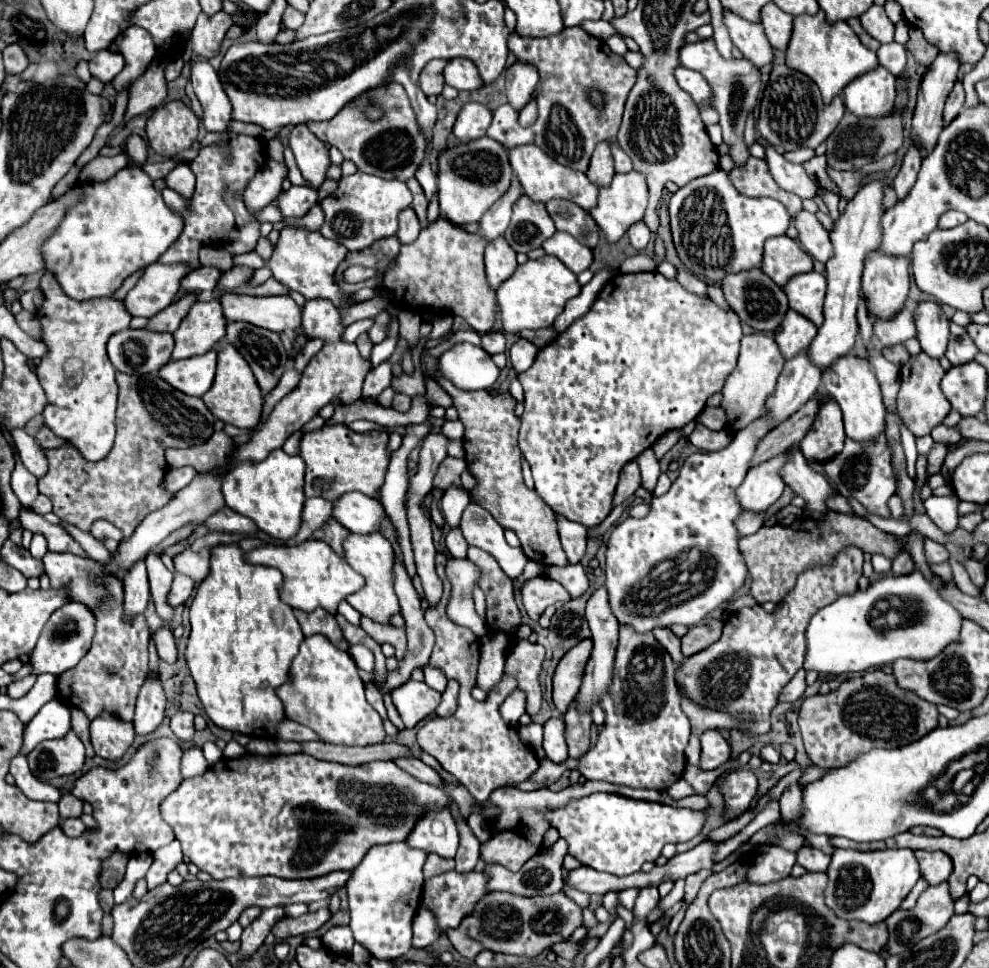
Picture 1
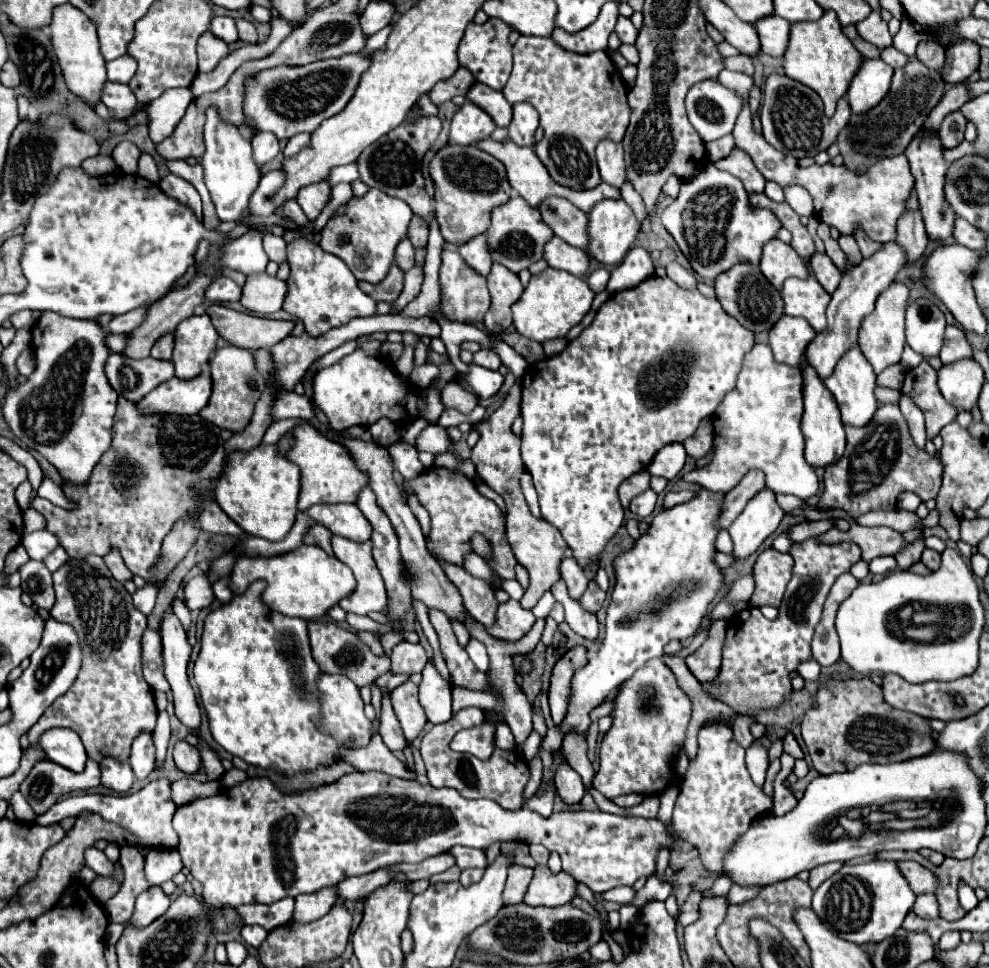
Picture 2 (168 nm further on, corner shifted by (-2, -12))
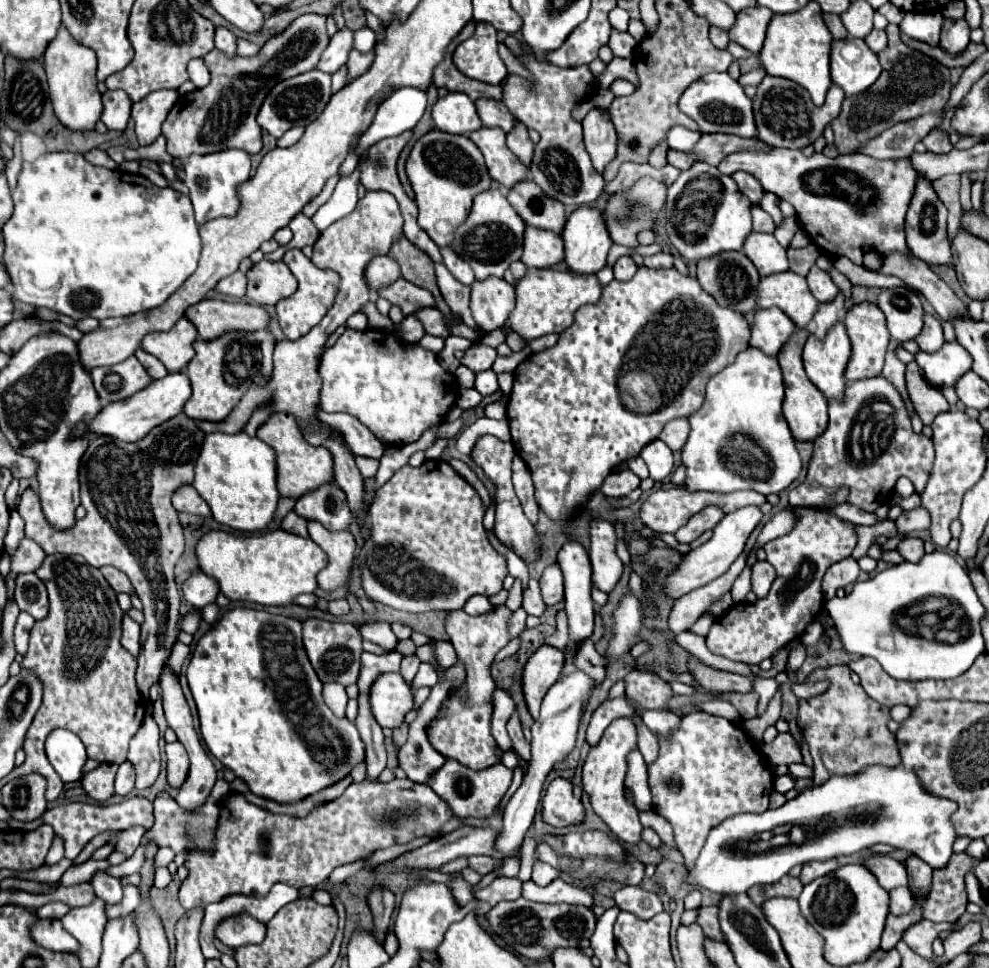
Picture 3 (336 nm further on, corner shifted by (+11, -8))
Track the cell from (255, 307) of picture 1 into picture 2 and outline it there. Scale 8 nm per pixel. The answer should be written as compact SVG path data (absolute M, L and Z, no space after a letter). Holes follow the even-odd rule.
M220 304L208 306L206 314L210 316L220 338L246 350L272 348L274 344L284 340L294 328L294 322L290 320L260 318L254 314L230 310Z

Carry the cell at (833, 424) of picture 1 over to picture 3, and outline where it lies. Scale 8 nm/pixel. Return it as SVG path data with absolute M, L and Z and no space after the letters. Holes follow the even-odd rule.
M807 328L793 332L793 338L789 338L785 342L785 348L781 348L781 352L777 354L777 360L783 370L783 382L785 382L783 416L791 428L793 438L799 442L813 442L827 428L827 400L825 396L821 396L821 392L817 392L817 388L813 388L811 380L805 376L803 362L801 362L801 352L803 352L807 338L809 338Z

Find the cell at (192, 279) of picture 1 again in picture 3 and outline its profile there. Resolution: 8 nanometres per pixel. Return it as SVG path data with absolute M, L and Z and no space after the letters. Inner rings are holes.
M235 272L223 280L219 280L215 284L215 292L223 294L223 296L229 296L229 298L235 298L235 300L241 300L245 296L245 288L247 288L247 280L245 280L245 274L241 272Z

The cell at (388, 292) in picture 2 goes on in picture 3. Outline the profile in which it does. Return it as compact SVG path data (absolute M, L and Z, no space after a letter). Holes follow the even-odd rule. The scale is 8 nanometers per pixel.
M403 278L395 280L393 284L389 284L387 288L379 290L377 294L379 294L379 298L389 300L393 306L399 306L405 316L413 314L417 308L433 306L433 296L431 296L431 292L427 292L427 290L415 286L415 284L409 284L409 282L403 280Z

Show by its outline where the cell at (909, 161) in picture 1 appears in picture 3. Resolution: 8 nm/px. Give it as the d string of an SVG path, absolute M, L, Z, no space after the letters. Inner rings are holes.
M889 252L885 256L879 274L897 276L907 286L919 290L941 316L941 320L949 320L951 314L963 312L965 304L955 296L955 292L931 270L929 264L913 256L911 252Z

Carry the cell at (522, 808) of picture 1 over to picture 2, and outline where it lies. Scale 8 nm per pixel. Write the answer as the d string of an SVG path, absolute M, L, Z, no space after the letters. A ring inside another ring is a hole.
M516 866L510 868L510 876L506 880L506 890L504 890L504 904L520 904L528 884L532 880L532 870L526 866Z

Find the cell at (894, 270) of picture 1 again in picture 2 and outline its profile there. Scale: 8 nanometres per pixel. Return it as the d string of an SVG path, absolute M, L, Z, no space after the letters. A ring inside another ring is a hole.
M900 282L890 284L890 288L886 292L882 292L882 296L878 296L874 312L870 316L866 316L866 320L858 332L858 348L864 352L868 362L874 366L876 374L880 374L884 368L900 362L902 348L906 344L906 336L904 336L906 300L908 300L908 288Z

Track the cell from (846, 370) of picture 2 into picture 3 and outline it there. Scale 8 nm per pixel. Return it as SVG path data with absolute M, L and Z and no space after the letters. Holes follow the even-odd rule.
M843 324L833 326L825 340L809 336L803 350L803 366L809 380L825 394L827 400L843 402L845 388L849 386L845 378L849 358L851 342Z

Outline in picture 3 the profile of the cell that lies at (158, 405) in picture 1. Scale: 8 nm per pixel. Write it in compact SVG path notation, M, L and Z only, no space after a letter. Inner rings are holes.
M179 414L153 428L139 442L121 442L113 436L97 436L89 442L81 462L81 504L87 516L77 520L69 532L61 532L45 520L41 500L31 488L21 494L17 506L25 520L25 536L35 540L47 554L81 554L95 568L111 564L129 576L145 614L141 654L137 658L137 686L145 698L149 698L149 686L157 682L177 638L175 622L181 596L175 586L173 568L185 550L185 538L171 496L177 488L193 484L193 468L205 438L199 424Z

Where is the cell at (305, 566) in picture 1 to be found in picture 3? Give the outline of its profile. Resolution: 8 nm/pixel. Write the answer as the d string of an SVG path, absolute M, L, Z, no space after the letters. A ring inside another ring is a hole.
M281 528L255 536L233 536L213 530L197 544L199 568L217 580L221 592L231 602L251 602L261 606L291 606L301 594L317 590L317 574L327 566L325 552L309 538L293 536Z

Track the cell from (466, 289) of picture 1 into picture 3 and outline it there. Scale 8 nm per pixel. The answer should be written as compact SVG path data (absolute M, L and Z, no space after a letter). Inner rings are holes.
M435 264L435 276L437 276L437 284L439 284L439 290L441 290L447 306L455 314L459 314L467 326L477 326L475 320L471 318L471 312L469 312L469 292L471 292L471 288L461 284L443 264Z

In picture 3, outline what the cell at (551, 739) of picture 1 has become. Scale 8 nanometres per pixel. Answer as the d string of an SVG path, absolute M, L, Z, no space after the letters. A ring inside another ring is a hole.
M553 778L543 796L543 820L553 826L579 824L583 820L583 804L573 796L573 786L565 778Z

